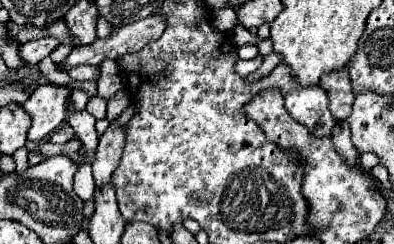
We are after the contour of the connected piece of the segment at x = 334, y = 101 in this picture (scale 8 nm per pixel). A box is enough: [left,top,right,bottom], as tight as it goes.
[321,71,355,119]

